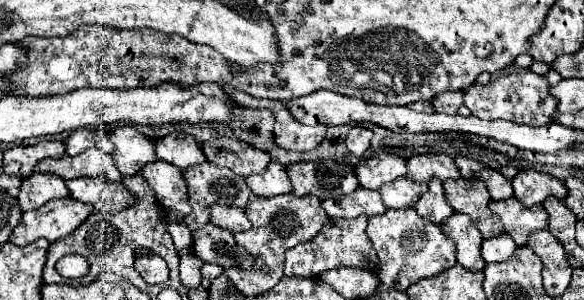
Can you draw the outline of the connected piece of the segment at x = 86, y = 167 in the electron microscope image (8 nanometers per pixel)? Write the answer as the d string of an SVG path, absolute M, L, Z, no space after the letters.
M87 149L77 157L61 157L61 159L43 159L35 167L37 173L55 173L61 179L75 177L99 177L107 183L117 183L123 179L119 169L113 165L113 157L103 153L101 149Z

